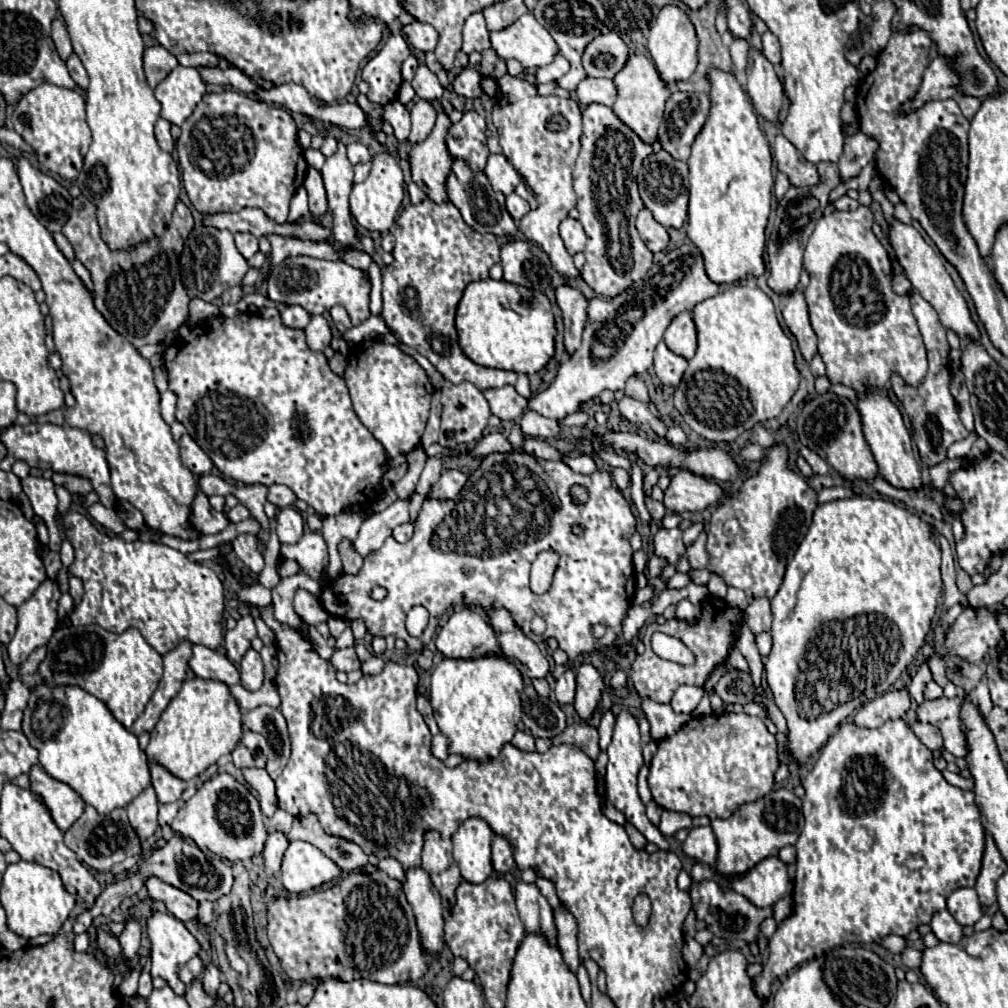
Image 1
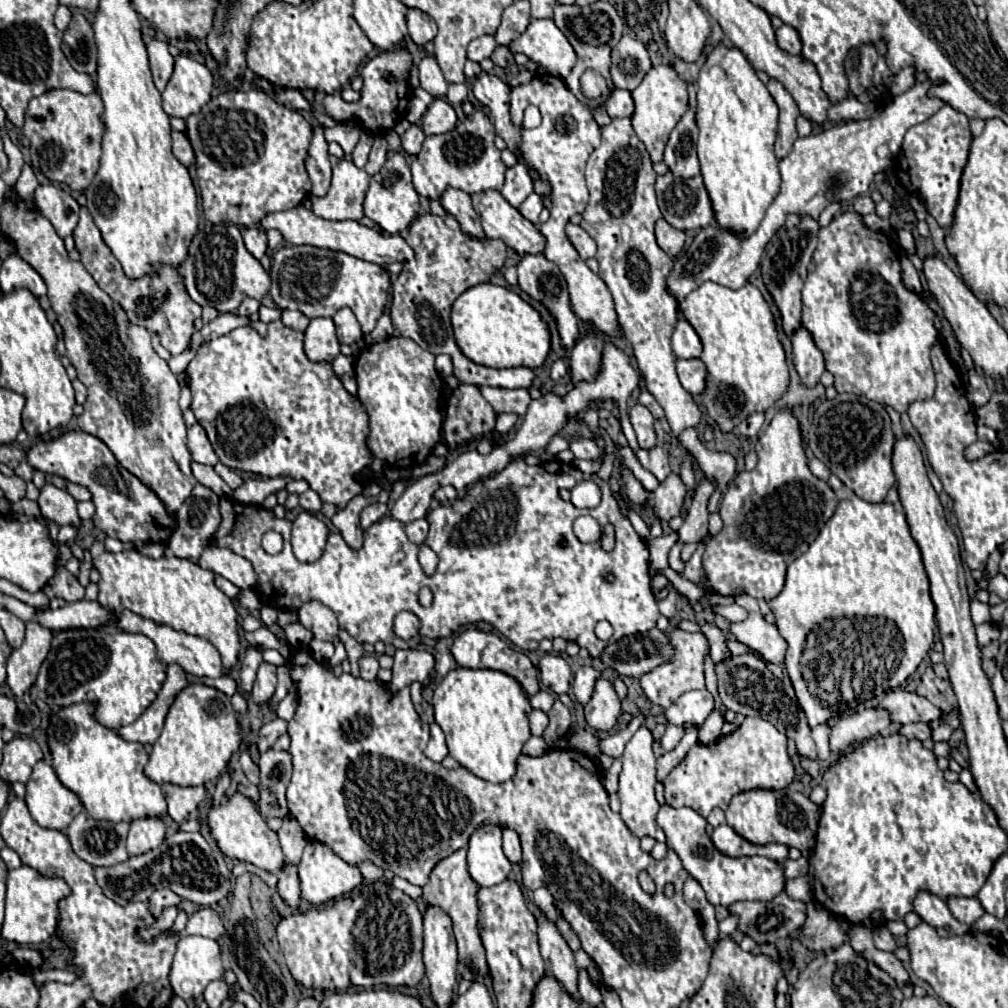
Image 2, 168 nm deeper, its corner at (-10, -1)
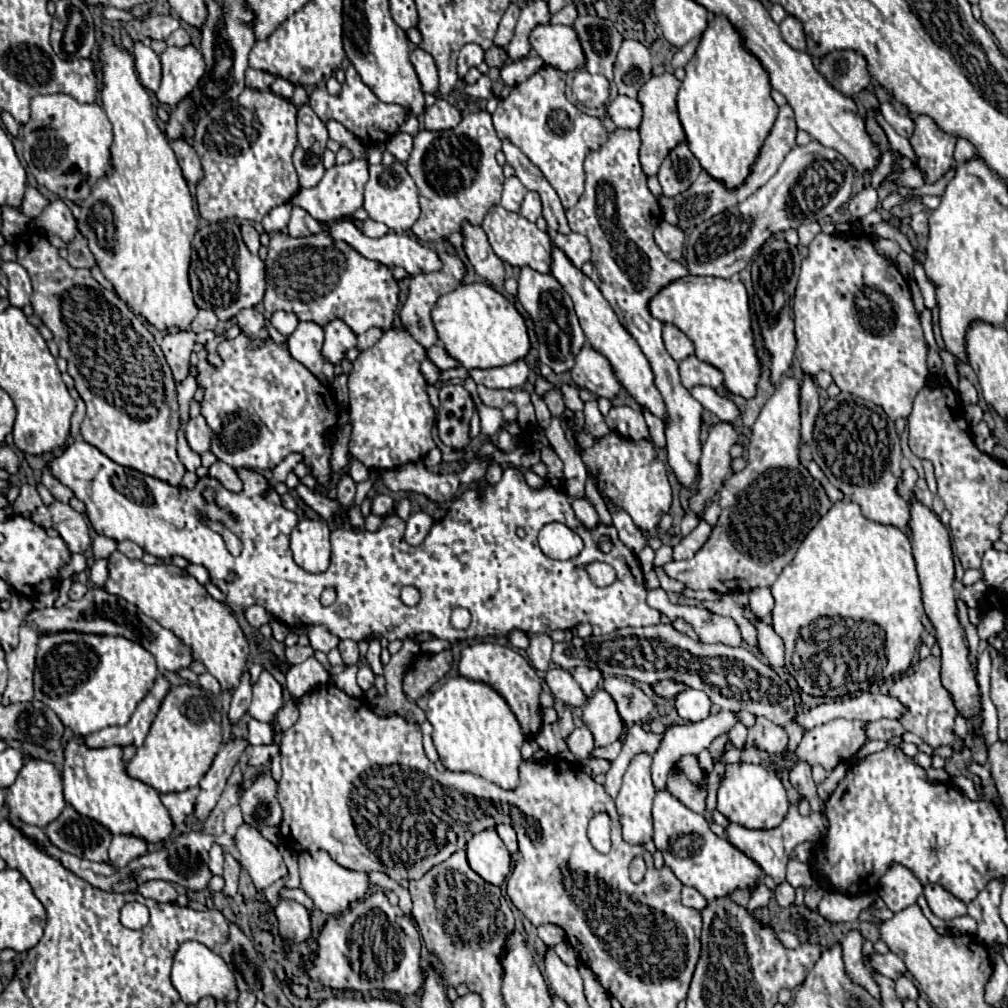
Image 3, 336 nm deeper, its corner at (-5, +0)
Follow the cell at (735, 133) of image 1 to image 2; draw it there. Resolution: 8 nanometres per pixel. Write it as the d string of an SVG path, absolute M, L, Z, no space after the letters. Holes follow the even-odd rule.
M723 45L715 47L713 53L707 57L705 65L699 71L699 91L697 91L697 121L699 121L699 141L697 141L697 155L701 163L701 175L705 189L711 199L715 223L743 239L755 233L779 193L779 167L777 157L773 151L775 143L775 129L777 129L777 115L779 107L775 105L773 97L769 95L767 87L755 75L755 69L745 59L745 55L737 49L725 49Z

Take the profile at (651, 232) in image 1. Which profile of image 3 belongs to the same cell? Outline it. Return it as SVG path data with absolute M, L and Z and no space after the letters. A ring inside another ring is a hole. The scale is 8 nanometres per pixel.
M660 222L654 230L654 240L660 246L660 250L670 260L682 260L682 248L684 248L684 232L678 226L672 226L668 222Z

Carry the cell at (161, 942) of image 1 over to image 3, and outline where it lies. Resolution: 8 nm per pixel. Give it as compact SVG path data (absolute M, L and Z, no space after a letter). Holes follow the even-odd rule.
M186 942L176 952L174 966L172 966L172 984L178 990L182 1002L186 1002L188 1006L196 1006L206 996L214 998L216 1002L236 1002L238 1000L236 980L228 964L218 954L214 954L210 948L198 942Z

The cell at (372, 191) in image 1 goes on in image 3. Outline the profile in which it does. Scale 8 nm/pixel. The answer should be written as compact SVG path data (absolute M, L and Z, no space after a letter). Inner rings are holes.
M394 162L392 166L382 166L382 164L370 166L370 180L368 180L366 192L364 192L364 210L368 212L368 216L372 220L386 224L394 232L404 232L404 230L412 228L412 224L420 216L418 188L404 164Z

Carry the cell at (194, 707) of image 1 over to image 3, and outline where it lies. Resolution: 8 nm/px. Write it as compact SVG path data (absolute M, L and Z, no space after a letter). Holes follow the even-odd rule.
M174 686L164 696L144 744L136 748L134 758L126 764L126 772L128 776L156 788L160 794L182 792L198 786L220 746L222 728L218 698L200 686Z

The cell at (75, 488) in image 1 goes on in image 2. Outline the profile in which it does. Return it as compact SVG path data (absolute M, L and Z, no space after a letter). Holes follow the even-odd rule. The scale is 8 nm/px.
M53 477L51 483L55 487L59 487L59 489L65 489L67 493L71 493L75 497L75 501L91 501L91 491L87 487L83 487L83 485L71 483L71 481L63 479L63 477Z

